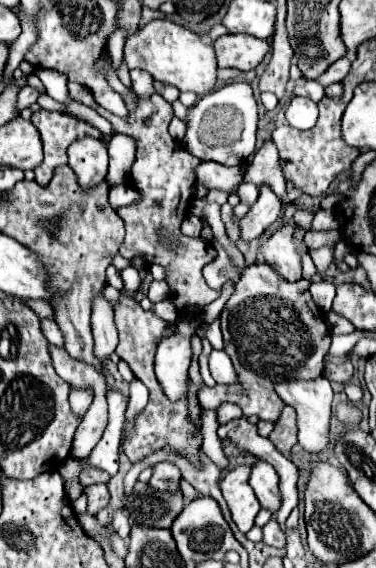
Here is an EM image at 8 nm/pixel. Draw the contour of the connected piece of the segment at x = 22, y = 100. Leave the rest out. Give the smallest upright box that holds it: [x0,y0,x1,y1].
[17,86,45,110]

